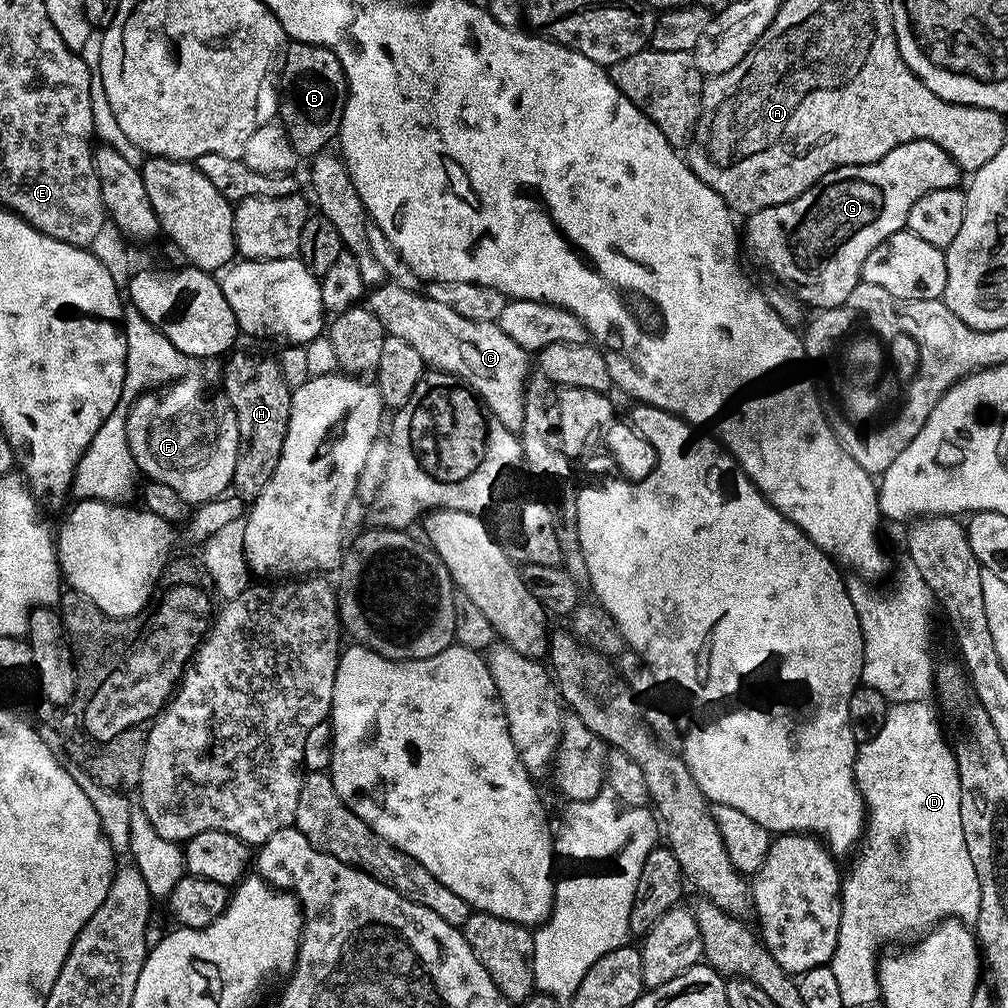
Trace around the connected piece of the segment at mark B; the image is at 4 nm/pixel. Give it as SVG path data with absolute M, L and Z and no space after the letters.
M289 43L284 56L282 99L278 104L279 119L294 142L297 157L315 158L340 134L340 123L348 97L348 79L338 58L328 48L313 44Z

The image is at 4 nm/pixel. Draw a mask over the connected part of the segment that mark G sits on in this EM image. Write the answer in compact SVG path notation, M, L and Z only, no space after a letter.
M911 140L894 150L890 150L890 154L878 158L878 162L847 164L841 168L830 170L830 174L826 174L818 182L814 182L814 186L810 186L802 194L798 194L798 198L794 198L790 202L782 202L778 206L770 206L766 210L758 210L752 213L751 216L743 221L742 236L746 244L746 239L748 239L748 244L752 247L753 254L781 280L777 281L787 291L791 292L801 304L812 310L823 310L833 308L834 306L842 306L842 302L846 302L846 298L850 298L850 290L854 290L854 286L862 283L862 266L866 262L866 258L870 258L870 250L874 250L882 242L886 242L886 238L890 238L890 234L905 231L908 215L910 214L910 206L914 206L914 202L918 202L918 198L922 198L922 194L930 194L930 190L946 190L947 188L957 187L961 183L959 181L960 176L962 177L962 169L952 161L950 154L946 154L946 150L942 150L942 146L938 146L929 140Z

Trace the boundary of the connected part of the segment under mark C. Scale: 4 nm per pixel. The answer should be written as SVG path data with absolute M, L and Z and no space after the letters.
M384 282L381 288L367 293L366 304L371 308L378 322L382 322L385 333L390 336L403 338L410 342L418 354L422 354L425 365L429 369L446 372L449 376L459 377L494 414L497 424L503 426L505 432L519 433L524 413L524 390L530 379L530 356L525 352L506 330L500 328L497 322L470 322L470 318L462 318L450 306L442 306L442 302L434 302L427 294L421 294L411 288L404 288L401 284Z

